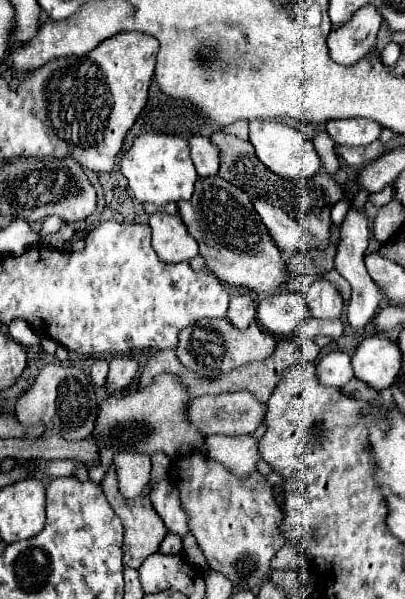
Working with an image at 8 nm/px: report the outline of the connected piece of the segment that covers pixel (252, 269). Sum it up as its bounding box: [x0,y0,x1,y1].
[178,175,288,299]

